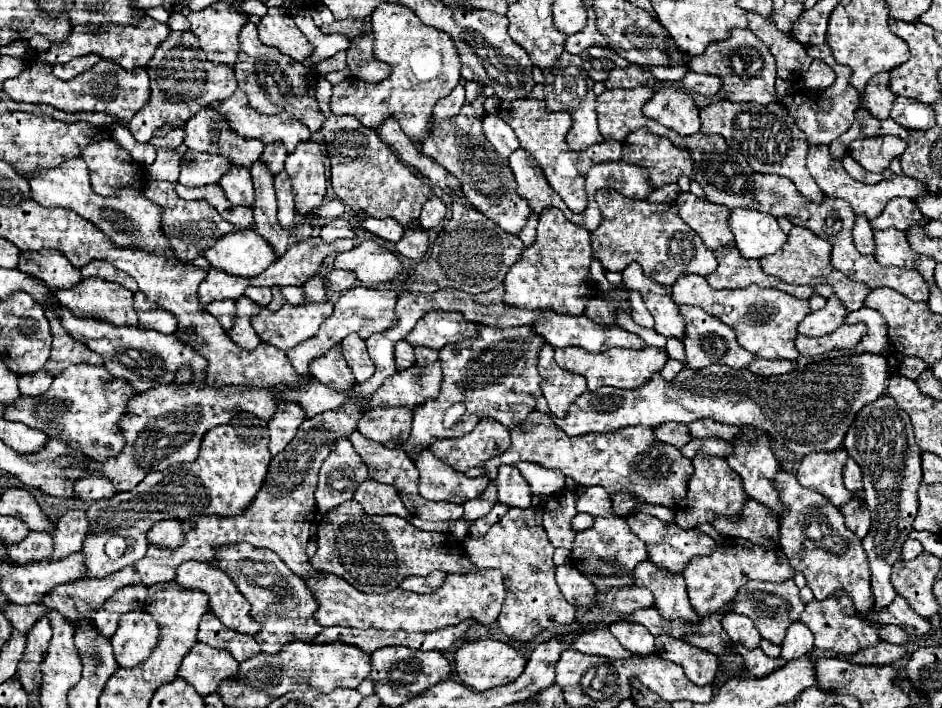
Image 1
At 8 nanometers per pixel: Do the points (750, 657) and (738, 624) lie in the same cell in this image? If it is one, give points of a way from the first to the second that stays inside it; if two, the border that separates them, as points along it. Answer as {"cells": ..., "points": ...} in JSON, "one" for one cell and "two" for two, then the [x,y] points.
{"cells":"two","points":[[731,642],[744,645],[744,647],[748,649],[755,649],[759,646]]}

